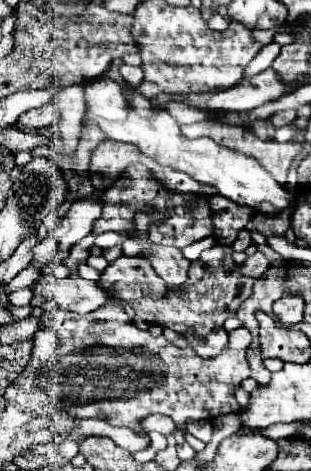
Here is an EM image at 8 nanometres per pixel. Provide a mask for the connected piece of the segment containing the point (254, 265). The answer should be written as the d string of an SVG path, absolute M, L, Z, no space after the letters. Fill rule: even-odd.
M255 251L253 257L245 259L241 271L243 271L243 275L251 275L251 277L257 279L257 277L261 277L269 267L271 267L271 265L269 265L267 257L265 257L261 251Z

